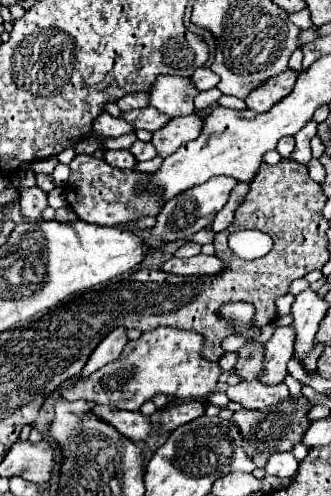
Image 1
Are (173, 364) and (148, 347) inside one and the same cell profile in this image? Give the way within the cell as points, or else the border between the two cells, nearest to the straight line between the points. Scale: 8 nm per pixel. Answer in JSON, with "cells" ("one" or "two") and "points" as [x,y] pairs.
{"cells":"one","points":[[171,360]]}

